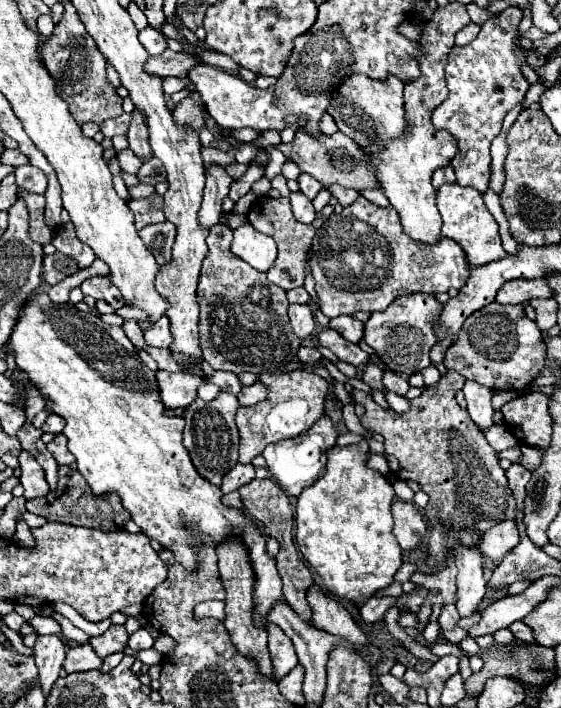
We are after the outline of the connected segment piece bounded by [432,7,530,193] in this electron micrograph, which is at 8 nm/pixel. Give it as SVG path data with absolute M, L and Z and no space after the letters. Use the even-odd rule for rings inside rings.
M510 7L496 17L490 17L472 43L452 47L446 65L446 83L450 93L432 113L432 125L448 131L458 143L458 153L452 159L456 181L460 185L476 187L482 193L490 181L490 143L500 133L506 113L522 103L530 87L522 75L522 67L528 65L528 51L514 43L520 17L522 11Z

